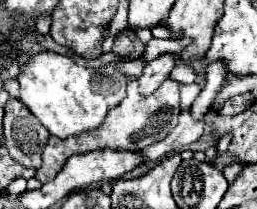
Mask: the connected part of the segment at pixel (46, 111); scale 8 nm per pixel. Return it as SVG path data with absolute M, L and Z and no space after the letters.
M39 51L29 55L17 81L21 85L19 99L49 129L49 133L59 139L99 127L107 117L107 111L123 101L127 87L125 77L111 65L89 69L77 65L69 55L53 51Z

